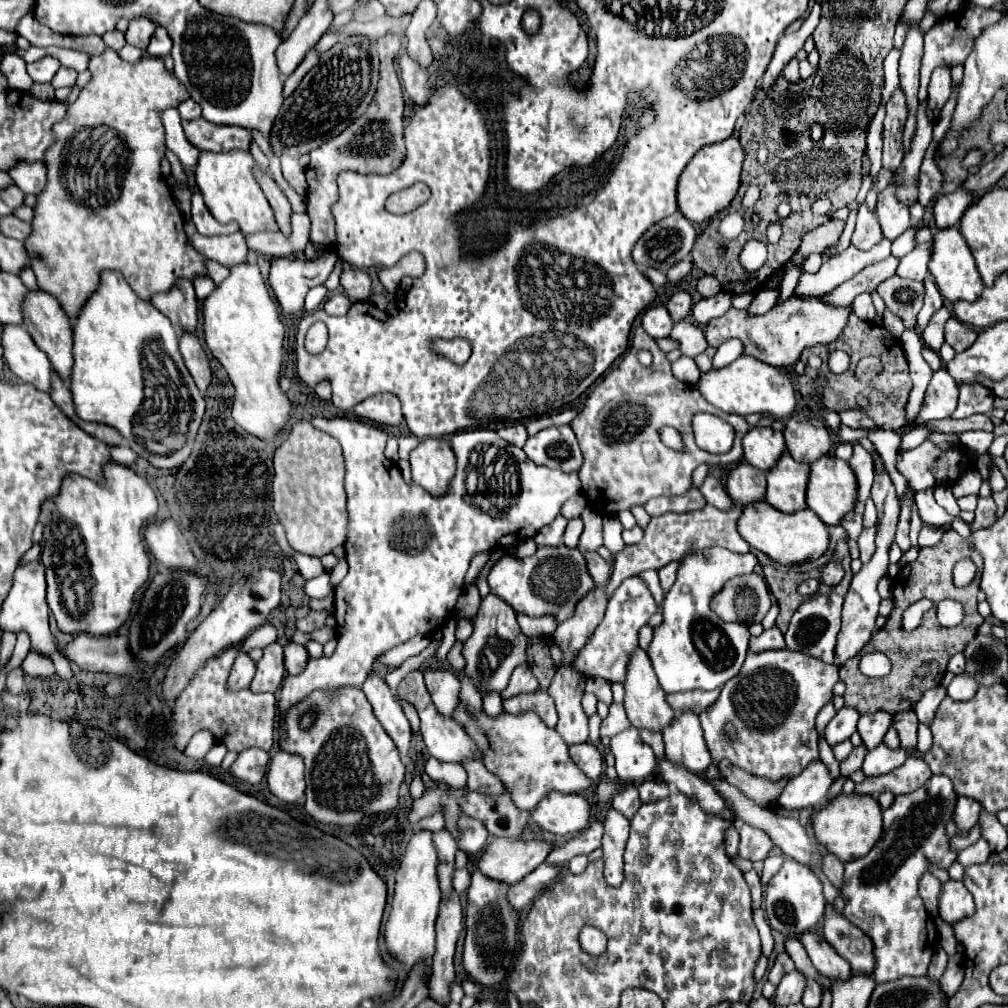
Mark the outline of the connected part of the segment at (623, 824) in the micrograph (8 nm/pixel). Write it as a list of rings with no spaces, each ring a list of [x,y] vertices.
[[[613,808],[605,818],[605,834],[603,834],[603,862],[605,862],[605,880],[609,886],[617,888],[623,882],[623,852],[629,838],[629,822],[623,814]]]

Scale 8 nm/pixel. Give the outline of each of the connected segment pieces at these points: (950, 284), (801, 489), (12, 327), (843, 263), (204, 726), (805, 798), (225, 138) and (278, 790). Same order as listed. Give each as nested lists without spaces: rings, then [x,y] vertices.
[[[955,226],[935,232],[933,252],[931,252],[931,260],[929,260],[929,272],[933,274],[939,292],[949,302],[955,302],[955,300],[973,302],[973,300],[977,300],[981,296],[981,292],[985,288],[985,284],[983,284],[983,280],[981,280],[981,276],[979,276],[979,272],[975,268],[975,260],[971,256],[971,250],[967,248],[967,242],[963,240],[961,232]]]
[[[785,452],[775,468],[767,470],[767,494],[765,500],[781,512],[797,512],[807,508],[805,486],[807,486],[809,464],[797,462]]]
[[[1,324],[1,346],[3,360],[15,376],[43,392],[49,392],[49,358],[35,346],[23,324]]]
[[[888,239],[887,244],[883,244],[882,240],[871,250],[859,250],[851,244],[845,252],[833,258],[827,258],[823,266],[819,268],[819,272],[815,274],[803,272],[795,288],[795,294],[797,296],[823,296],[827,292],[833,292],[837,286],[851,280],[863,268],[885,260],[891,254],[891,245],[892,242]]]
[[[237,646],[227,648],[227,652],[211,658],[207,666],[191,680],[185,692],[173,706],[171,716],[171,738],[177,750],[183,750],[191,736],[199,730],[211,730],[217,742],[227,736],[227,748],[235,752],[243,752],[247,748],[261,748],[271,750],[271,730],[275,724],[275,696],[273,694],[255,694],[249,688],[245,690],[229,690],[227,678],[231,664],[237,656]]]
[[[813,760],[799,776],[793,776],[779,796],[779,804],[789,810],[817,808],[827,802],[833,776],[821,760]]]
[[[197,118],[193,122],[183,120],[185,136],[191,144],[195,144],[199,150],[249,150],[251,144],[251,132],[241,126],[227,126],[227,124],[213,124],[205,118]]]
[[[279,750],[267,770],[267,784],[273,796],[287,804],[303,804],[305,780],[303,780],[303,760],[295,754]]]

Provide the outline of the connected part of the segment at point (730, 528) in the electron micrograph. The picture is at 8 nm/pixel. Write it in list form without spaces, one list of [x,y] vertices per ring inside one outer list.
[[[709,504],[705,508],[693,510],[693,512],[685,512],[685,514],[677,514],[677,512],[669,512],[667,516],[659,516],[659,518],[651,518],[649,526],[645,528],[645,536],[639,544],[627,546],[623,552],[619,552],[619,556],[615,556],[613,562],[613,574],[611,574],[611,582],[607,586],[607,594],[613,594],[613,590],[629,576],[635,576],[643,570],[659,570],[663,566],[667,566],[673,560],[683,560],[689,552],[697,552],[703,548],[711,548],[711,546],[723,546],[731,552],[747,552],[749,544],[739,536],[737,532],[737,520],[741,516],[741,508],[735,506],[727,512],[719,512],[717,508],[711,508]]]

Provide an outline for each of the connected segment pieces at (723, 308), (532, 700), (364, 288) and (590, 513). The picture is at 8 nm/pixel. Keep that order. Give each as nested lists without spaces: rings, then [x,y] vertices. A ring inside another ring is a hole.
[[[719,292],[717,296],[699,300],[691,310],[693,320],[699,322],[701,326],[709,324],[709,320],[713,320],[715,316],[723,316],[723,312],[727,312],[727,308],[731,308],[731,300],[733,300],[733,294],[729,294],[729,292]]]
[[[545,690],[523,694],[523,696],[513,696],[511,700],[503,700],[503,708],[505,712],[511,712],[511,714],[535,712],[547,724],[547,728],[555,728],[557,724],[555,702]]]
[[[357,268],[343,270],[340,284],[352,303],[369,300],[371,296],[371,277],[363,270],[357,270]]]
[[[585,508],[583,512],[585,530],[579,540],[579,552],[597,552],[603,546],[603,526],[601,526],[601,512],[595,512],[595,508]]]

